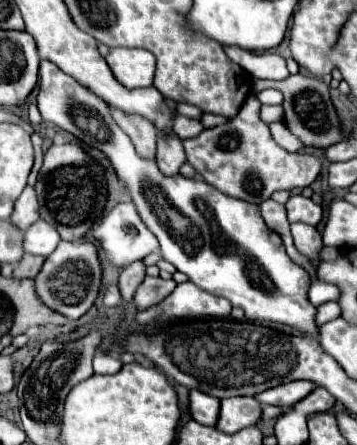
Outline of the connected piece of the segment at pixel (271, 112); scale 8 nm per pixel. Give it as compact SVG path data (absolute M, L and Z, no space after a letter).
M263 106L261 108L261 118L271 124L271 122L277 122L277 120L283 120L283 108L281 106Z

